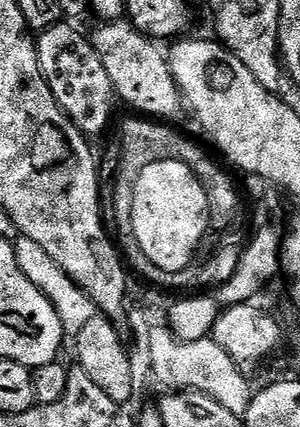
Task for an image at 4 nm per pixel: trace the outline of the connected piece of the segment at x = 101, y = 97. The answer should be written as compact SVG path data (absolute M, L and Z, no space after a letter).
M80 40L64 48L56 56L56 73L51 73L52 93L60 108L72 119L73 124L89 138L100 136L108 128L118 105L117 92L110 74L103 65L103 58L87 40Z

